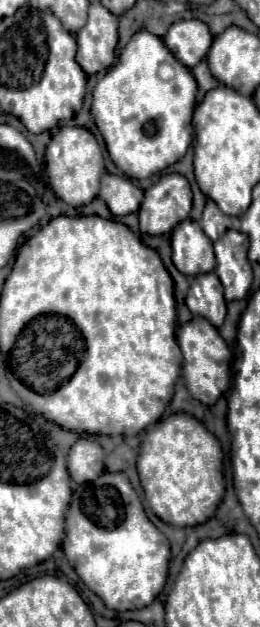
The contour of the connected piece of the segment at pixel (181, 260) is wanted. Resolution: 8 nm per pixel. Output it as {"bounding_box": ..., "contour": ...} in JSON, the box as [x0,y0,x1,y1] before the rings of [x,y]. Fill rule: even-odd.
{"bounding_box":[172,219,216,277],"contour":[[[194,219],[180,221],[172,231],[172,261],[188,277],[210,273],[216,267],[212,241]]]}

